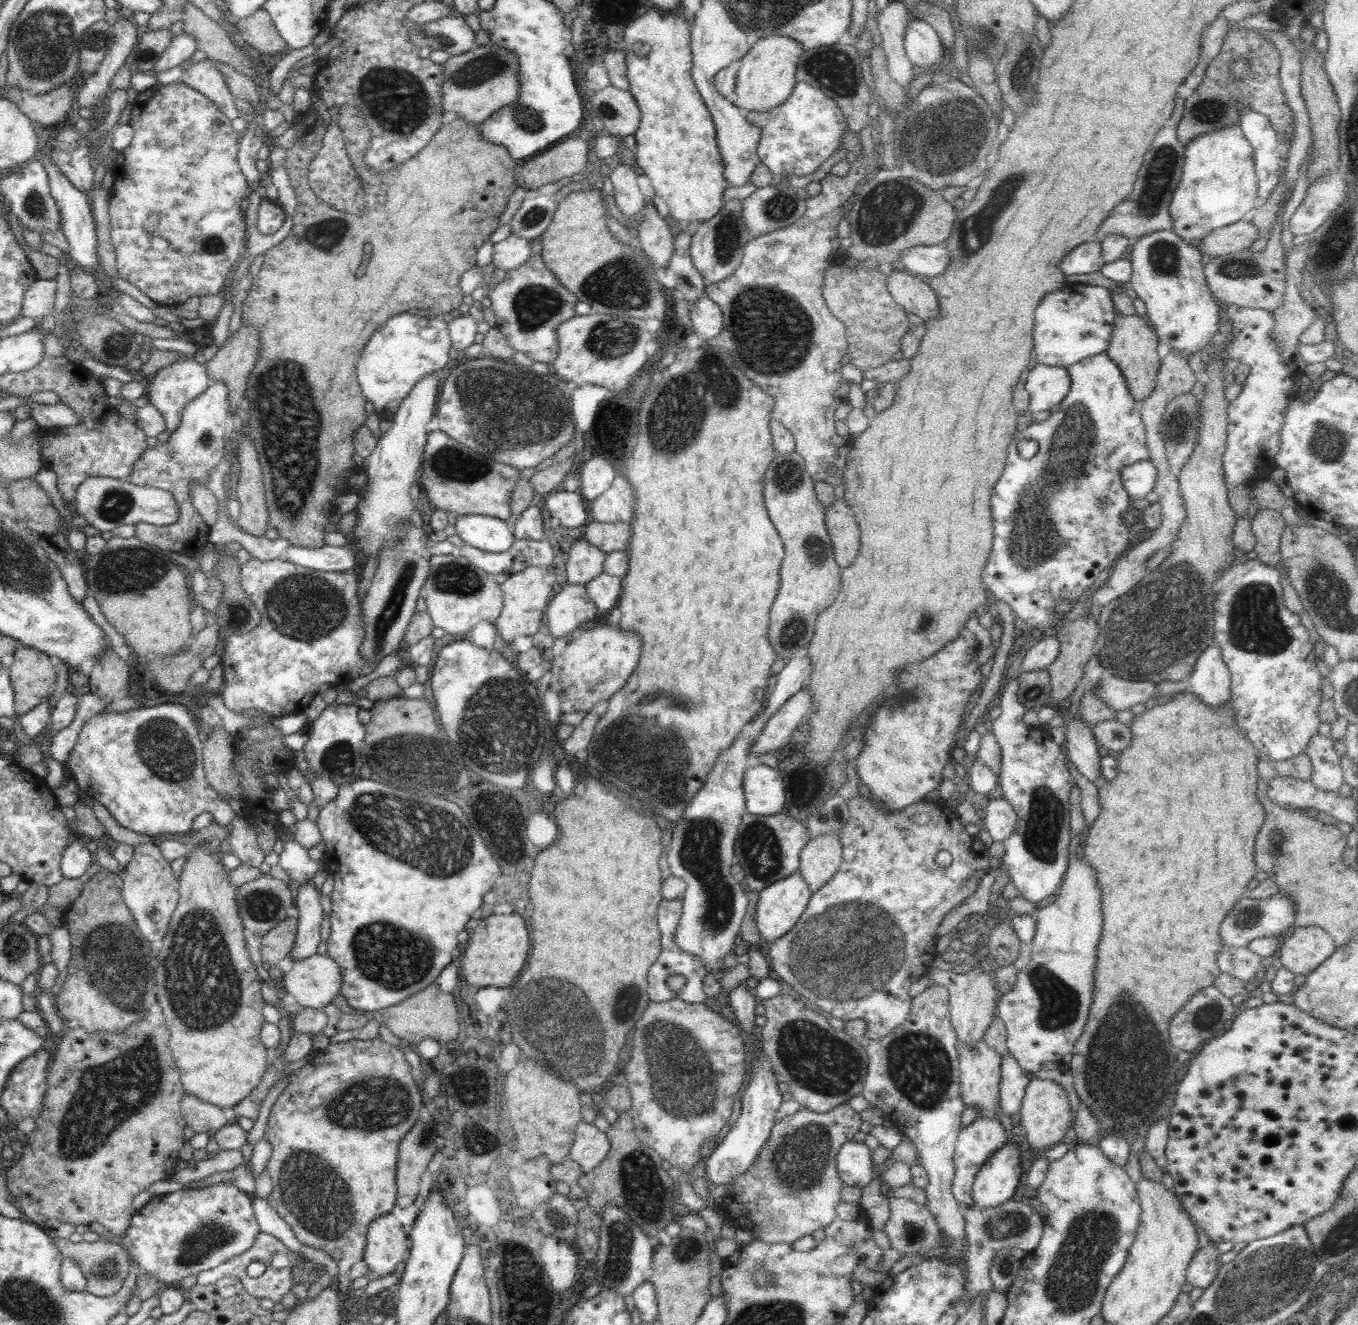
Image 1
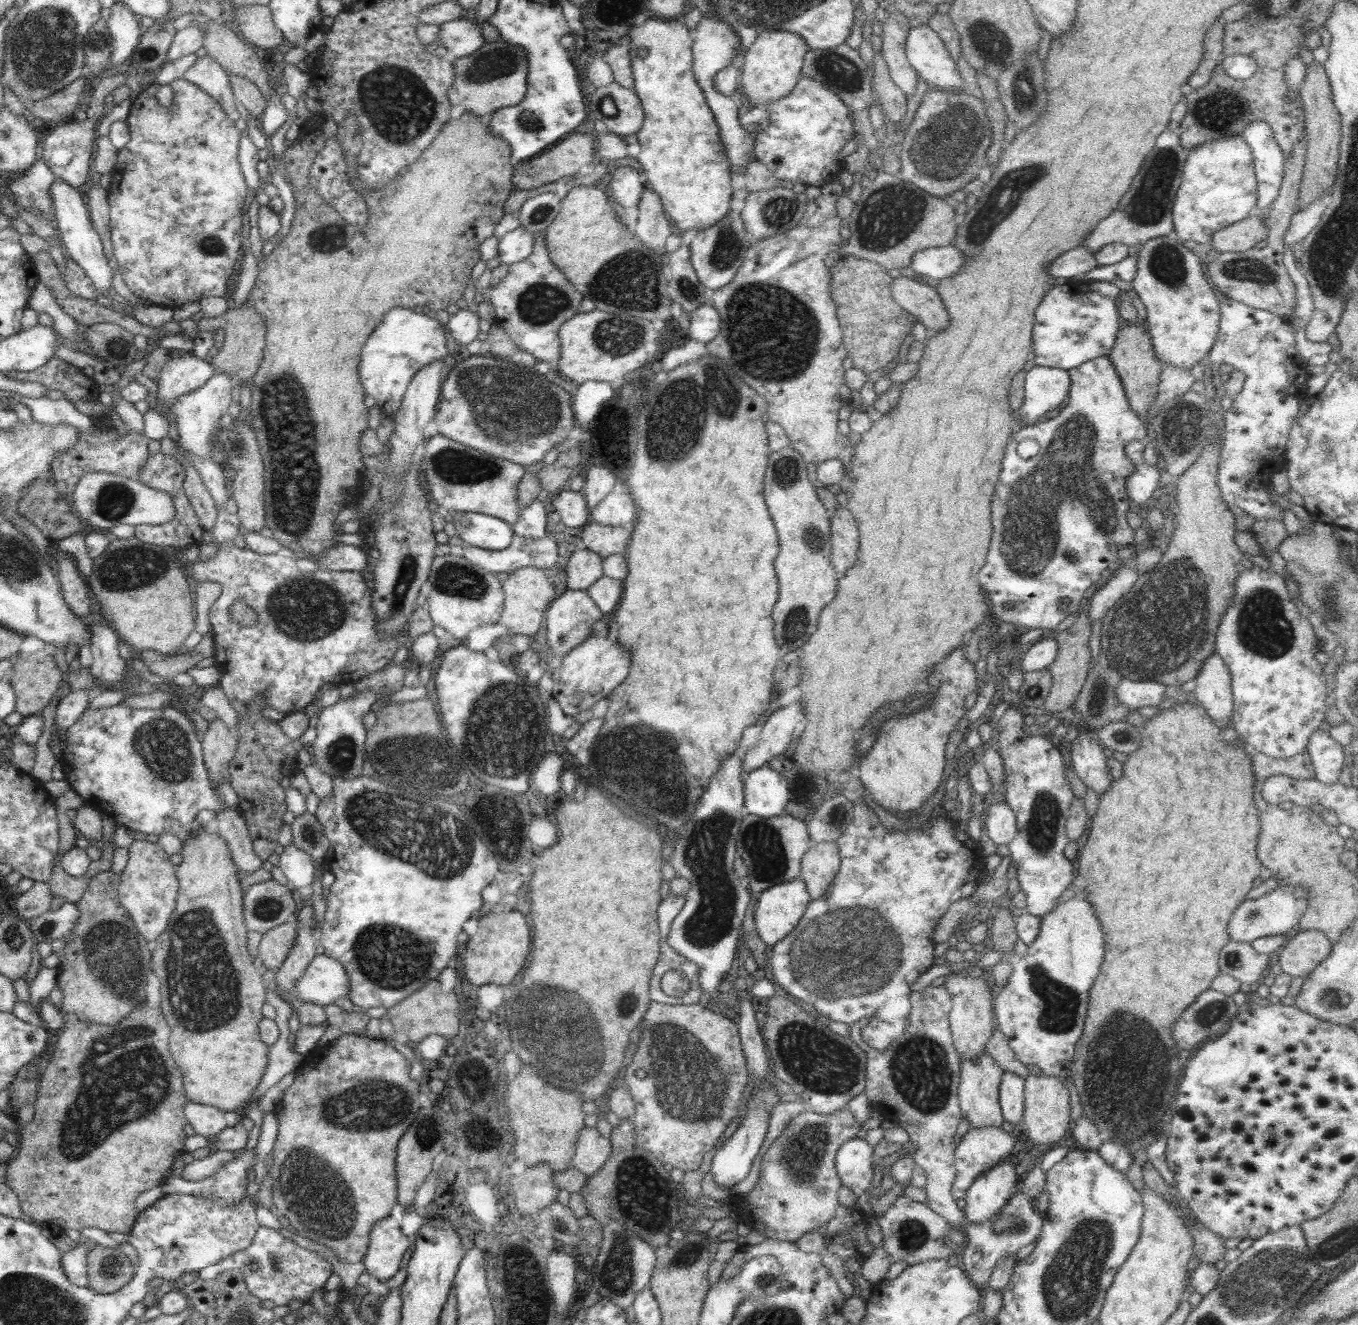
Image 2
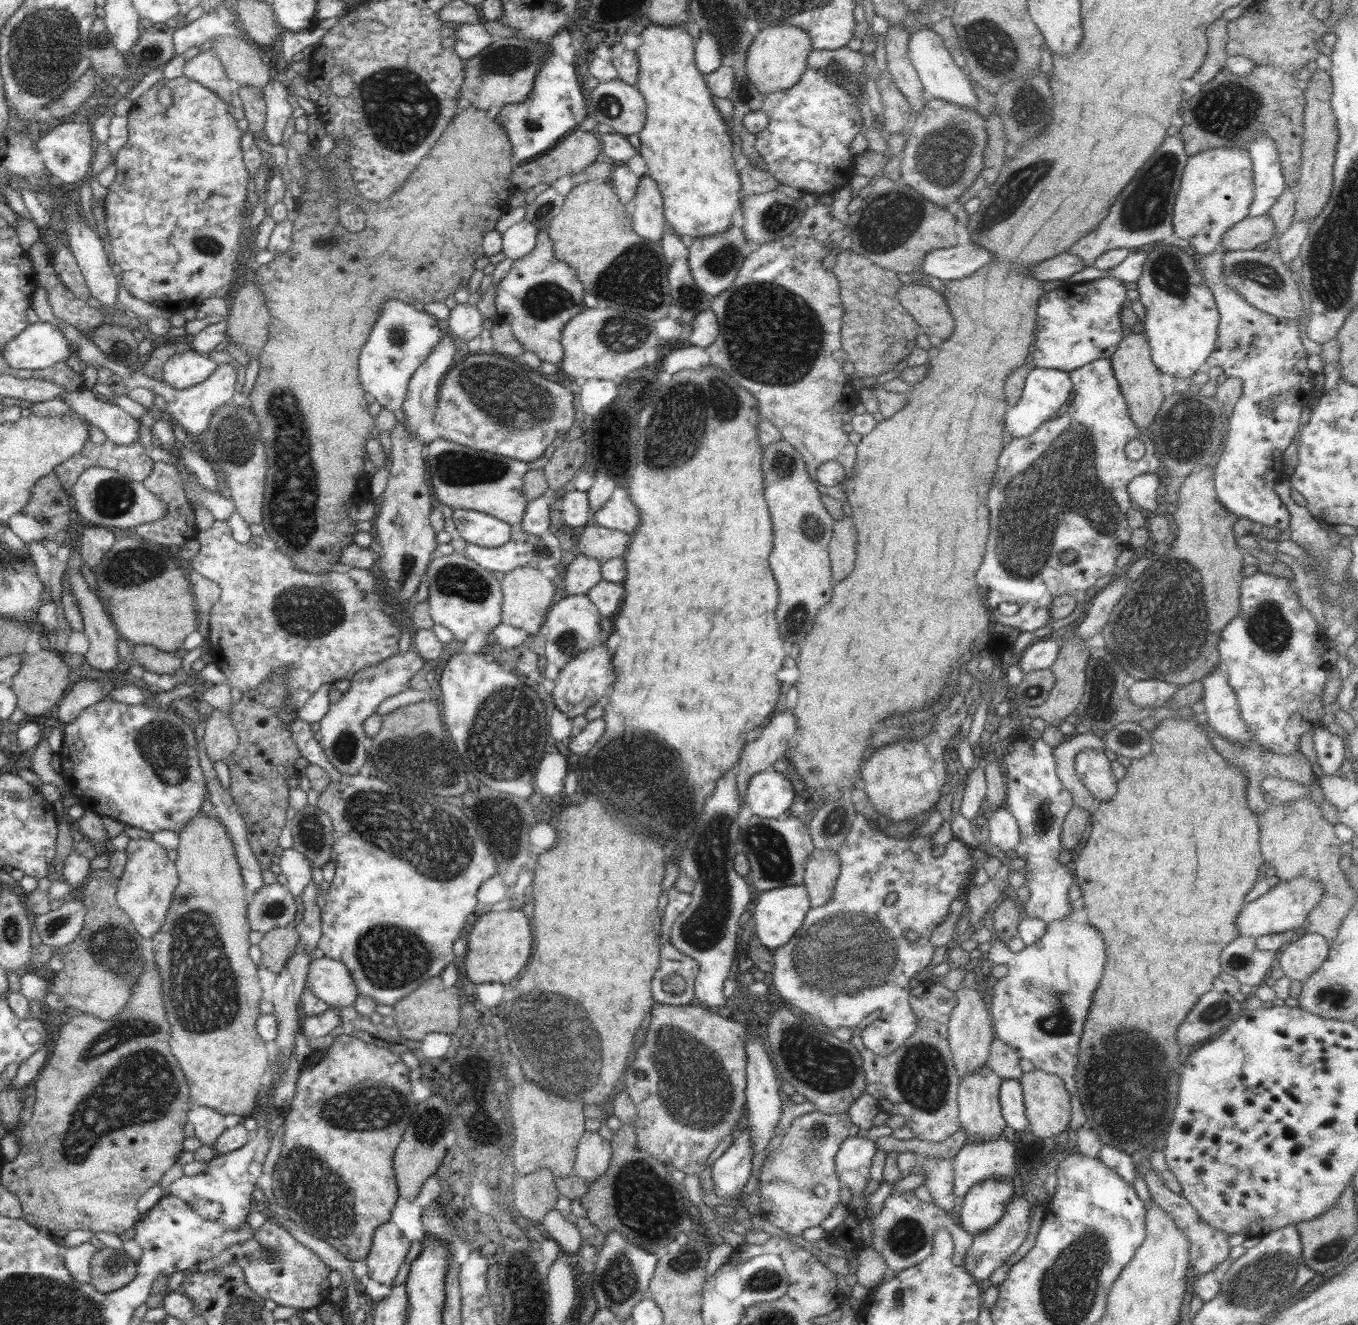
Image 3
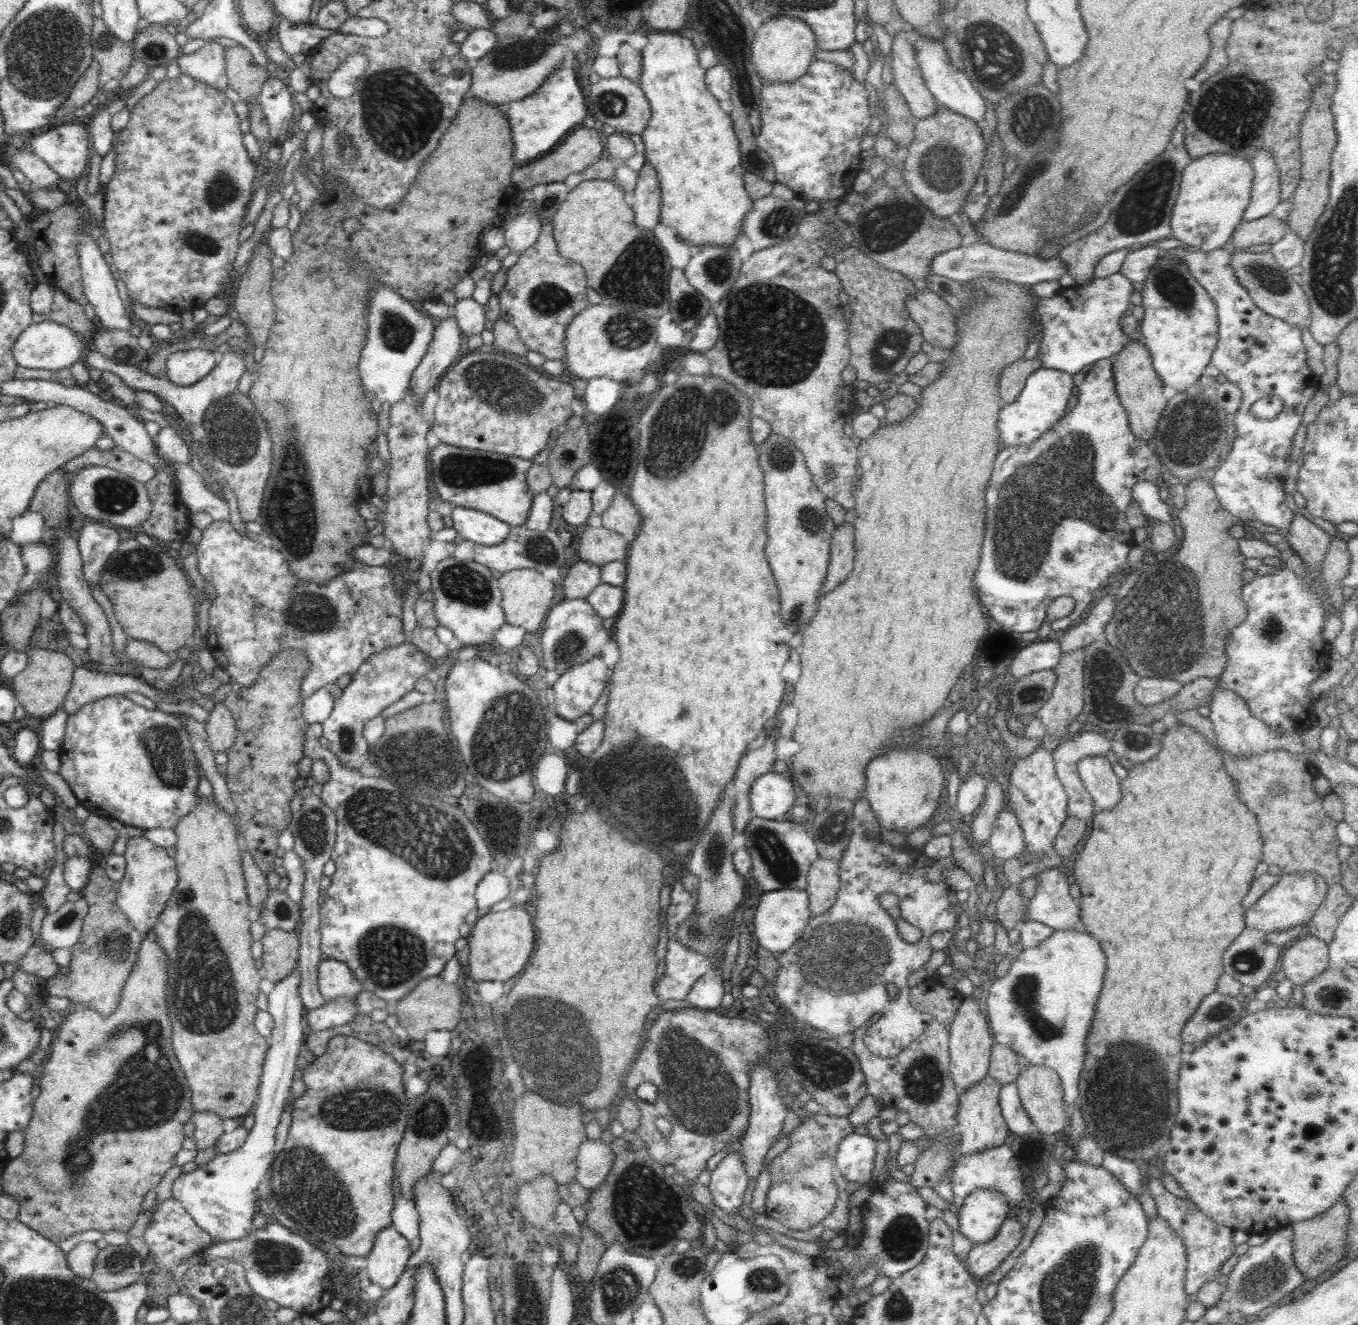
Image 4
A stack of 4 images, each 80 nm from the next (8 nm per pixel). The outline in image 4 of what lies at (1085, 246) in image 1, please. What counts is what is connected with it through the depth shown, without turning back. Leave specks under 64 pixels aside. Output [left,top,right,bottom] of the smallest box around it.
[930,240,1067,287]

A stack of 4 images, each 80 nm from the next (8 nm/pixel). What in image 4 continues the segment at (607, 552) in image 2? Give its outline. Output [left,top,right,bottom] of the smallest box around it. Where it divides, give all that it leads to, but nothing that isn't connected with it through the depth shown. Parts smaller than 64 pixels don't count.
[578,526,629,567]

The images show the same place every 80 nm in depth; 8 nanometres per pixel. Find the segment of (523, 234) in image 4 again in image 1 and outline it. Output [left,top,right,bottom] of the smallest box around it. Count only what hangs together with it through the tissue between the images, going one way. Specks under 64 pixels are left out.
[492,234,532,271]

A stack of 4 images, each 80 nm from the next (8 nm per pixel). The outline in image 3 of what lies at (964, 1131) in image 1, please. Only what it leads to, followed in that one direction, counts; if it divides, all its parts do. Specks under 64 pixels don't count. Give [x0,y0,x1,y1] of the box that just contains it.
[951,1135,1016,1196]

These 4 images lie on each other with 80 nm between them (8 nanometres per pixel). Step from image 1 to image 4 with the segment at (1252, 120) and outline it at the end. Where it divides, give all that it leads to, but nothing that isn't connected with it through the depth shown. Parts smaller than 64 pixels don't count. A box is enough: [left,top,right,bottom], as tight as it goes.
[1242,148,1282,221]

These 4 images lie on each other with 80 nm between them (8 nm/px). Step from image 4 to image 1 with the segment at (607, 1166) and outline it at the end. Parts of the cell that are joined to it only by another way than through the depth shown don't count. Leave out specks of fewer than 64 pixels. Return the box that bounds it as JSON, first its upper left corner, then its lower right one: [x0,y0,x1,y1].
[570,1121,610,1173]

